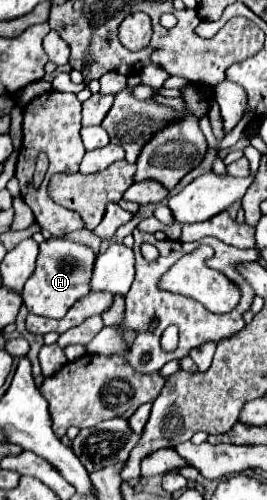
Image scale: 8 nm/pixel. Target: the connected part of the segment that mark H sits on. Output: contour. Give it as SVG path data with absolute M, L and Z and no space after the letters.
M57 237L43 241L39 245L35 273L29 277L29 281L23 287L23 301L27 311L49 319L65 317L65 313L79 299L89 295L93 267L95 267L95 253L91 247L69 239L57 239Z

